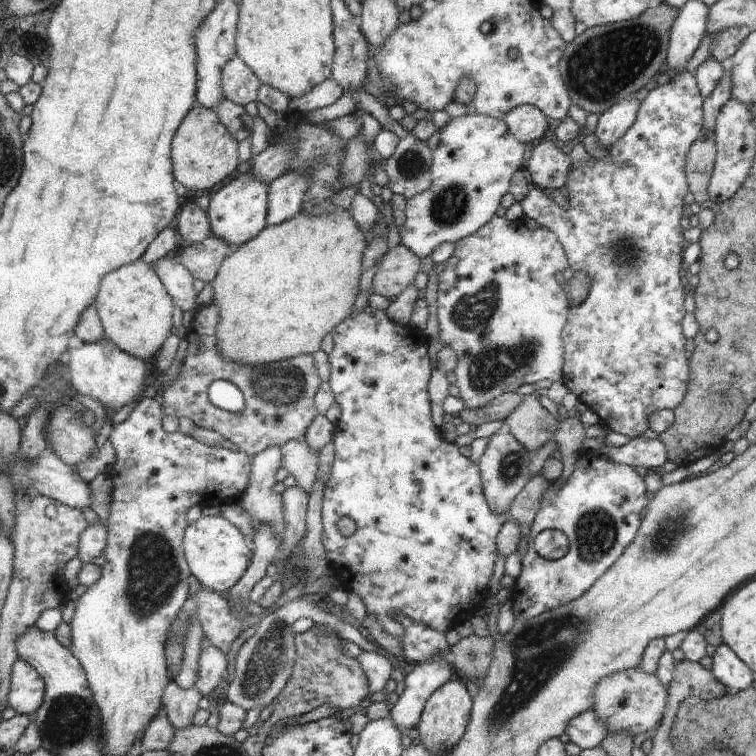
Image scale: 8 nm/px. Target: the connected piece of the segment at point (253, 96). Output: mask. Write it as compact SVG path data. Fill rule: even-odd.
M240 56L229 62L223 70L226 98L240 106L248 106L259 100L262 85L261 78Z

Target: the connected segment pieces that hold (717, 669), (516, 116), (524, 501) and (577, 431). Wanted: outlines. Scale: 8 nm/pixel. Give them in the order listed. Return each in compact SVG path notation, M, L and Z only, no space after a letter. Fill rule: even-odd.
M722 643L717 646L712 660L711 671L720 684L740 691L752 686L754 682L753 670L750 670L750 667L746 666L746 663L742 662L726 644Z
M524 105L512 110L505 120L518 140L535 145L537 140L551 136L548 116L534 105Z
M540 471L526 486L526 490L514 500L511 514L513 518L516 518L516 522L522 526L524 538L529 537L533 531L533 524L540 508L542 508L542 502L544 502L544 494L550 485L548 478Z
M572 416L560 421L557 443L560 445L558 454L562 457L563 471L560 477L552 484L552 490L558 490L566 484L570 474L574 472L578 460L578 450L583 446L586 438L584 425L578 418Z

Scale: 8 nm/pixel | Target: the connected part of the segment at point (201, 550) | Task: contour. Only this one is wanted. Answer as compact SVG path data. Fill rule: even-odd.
M222 516L201 517L187 528L185 550L193 574L214 592L229 592L249 572L255 555L246 535Z

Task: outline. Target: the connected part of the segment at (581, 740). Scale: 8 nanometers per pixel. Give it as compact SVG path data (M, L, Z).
M589 710L578 714L578 717L572 718L566 732L576 746L586 750L600 747L601 742L608 735L608 728L599 715L594 714L593 710Z

